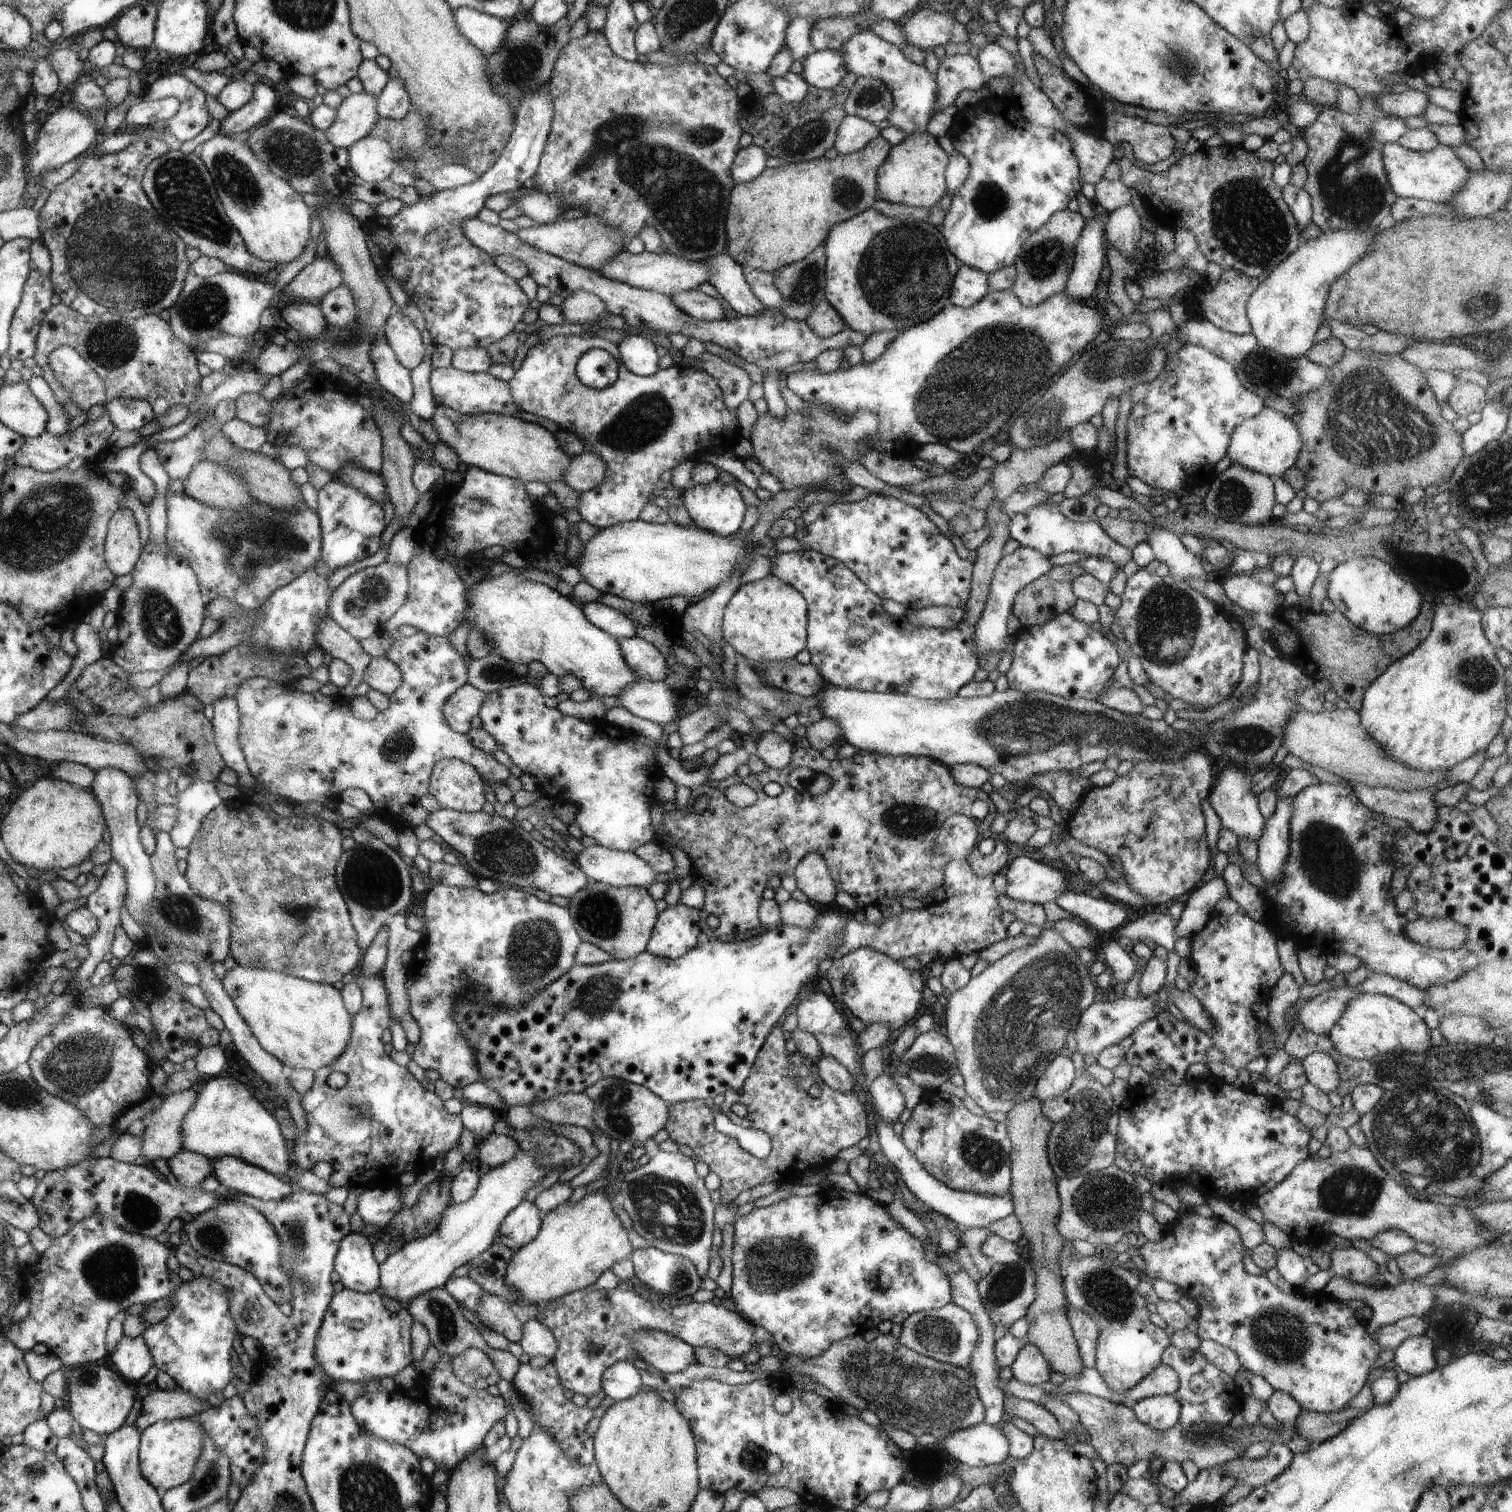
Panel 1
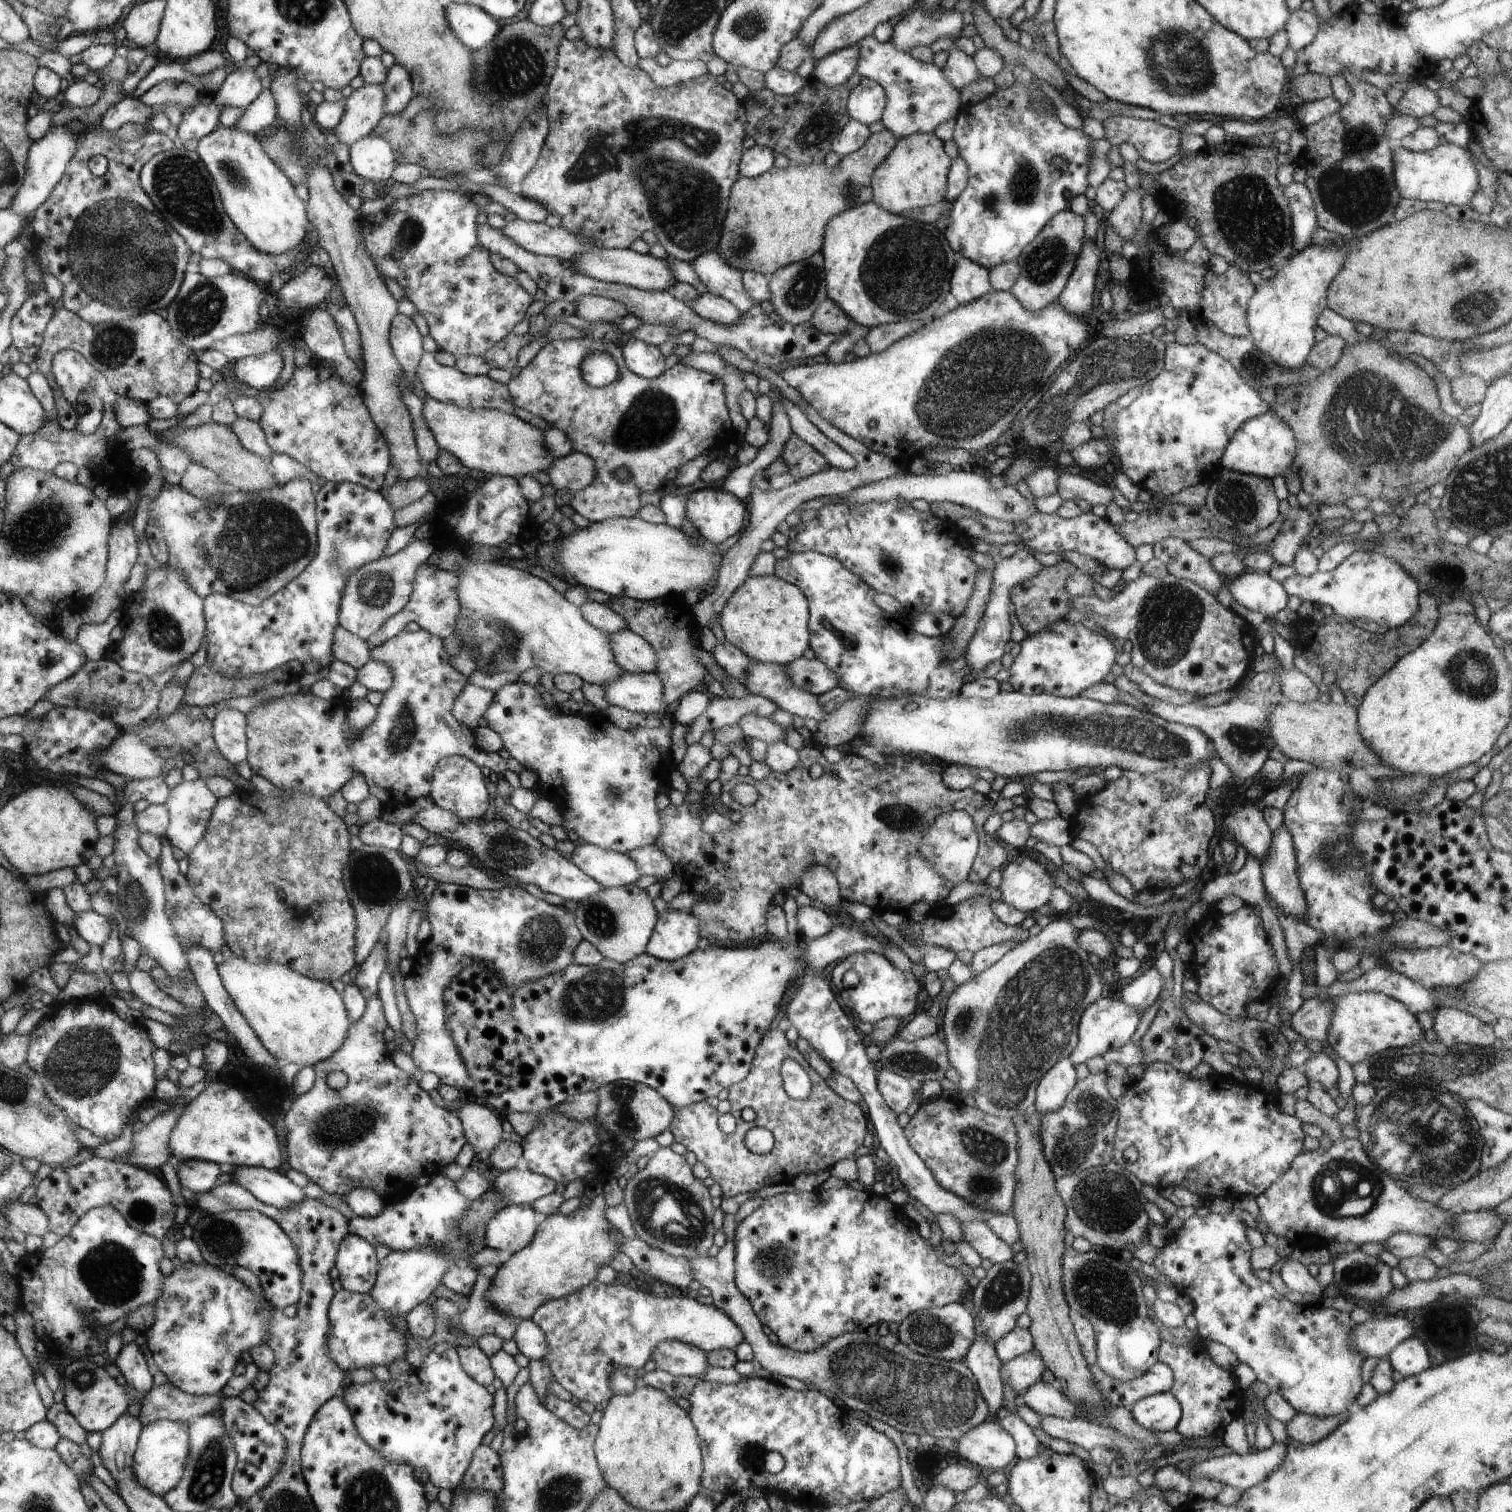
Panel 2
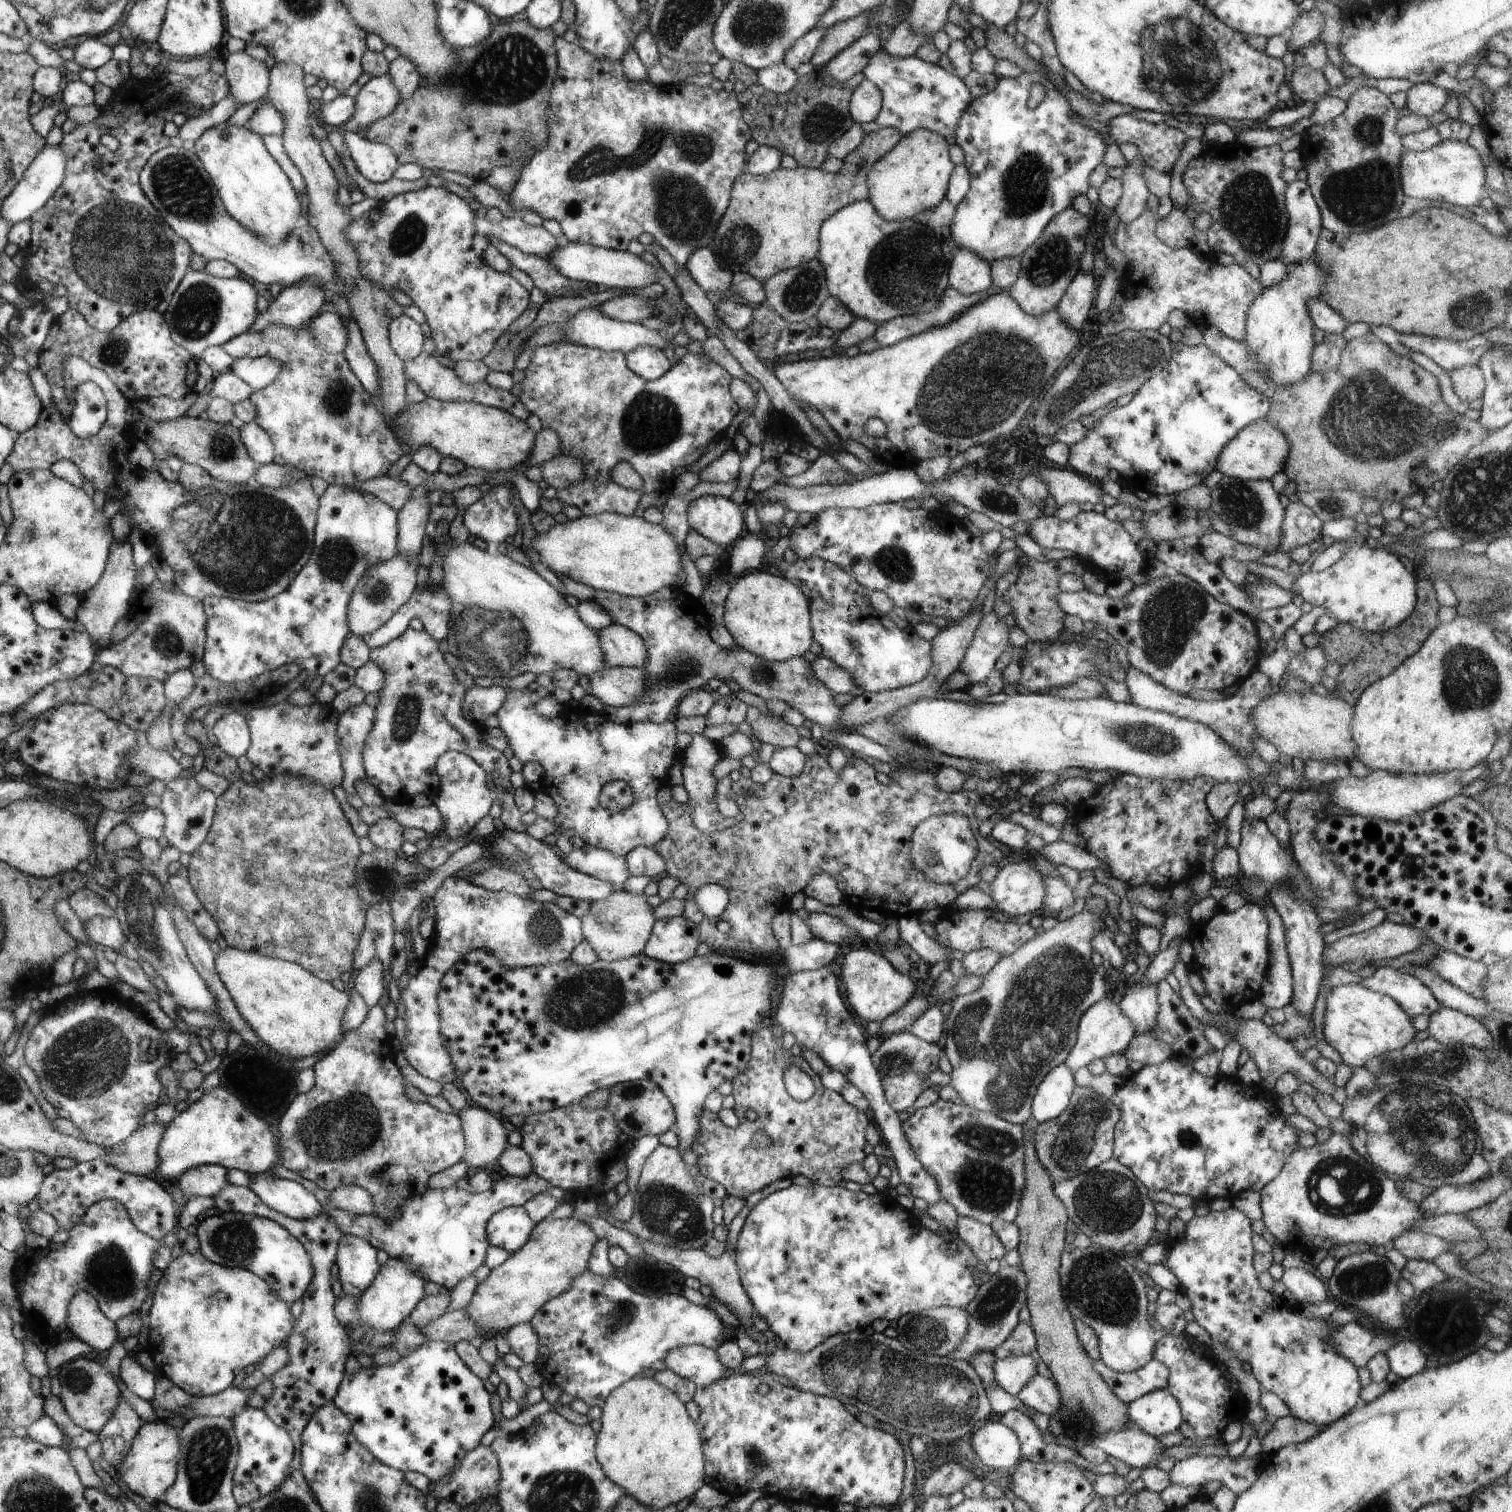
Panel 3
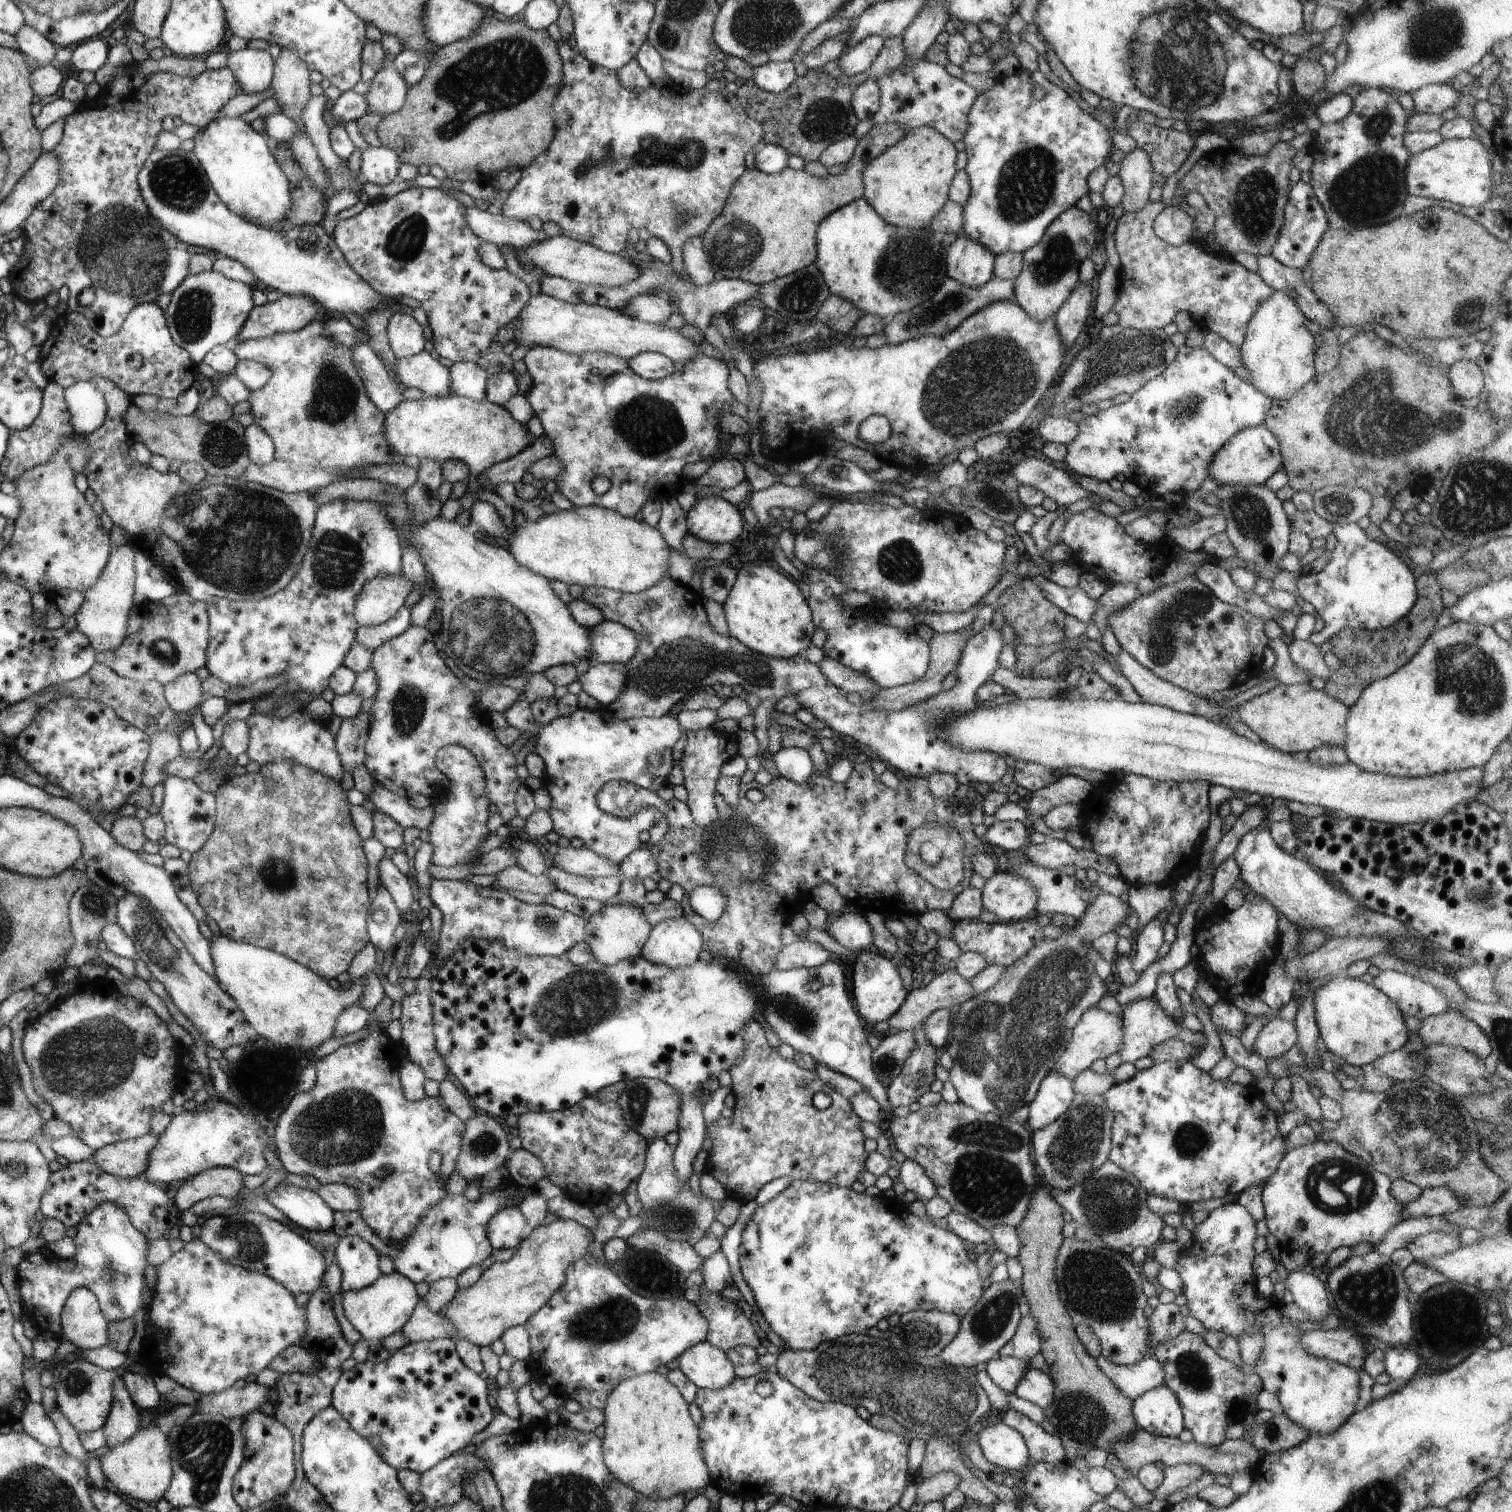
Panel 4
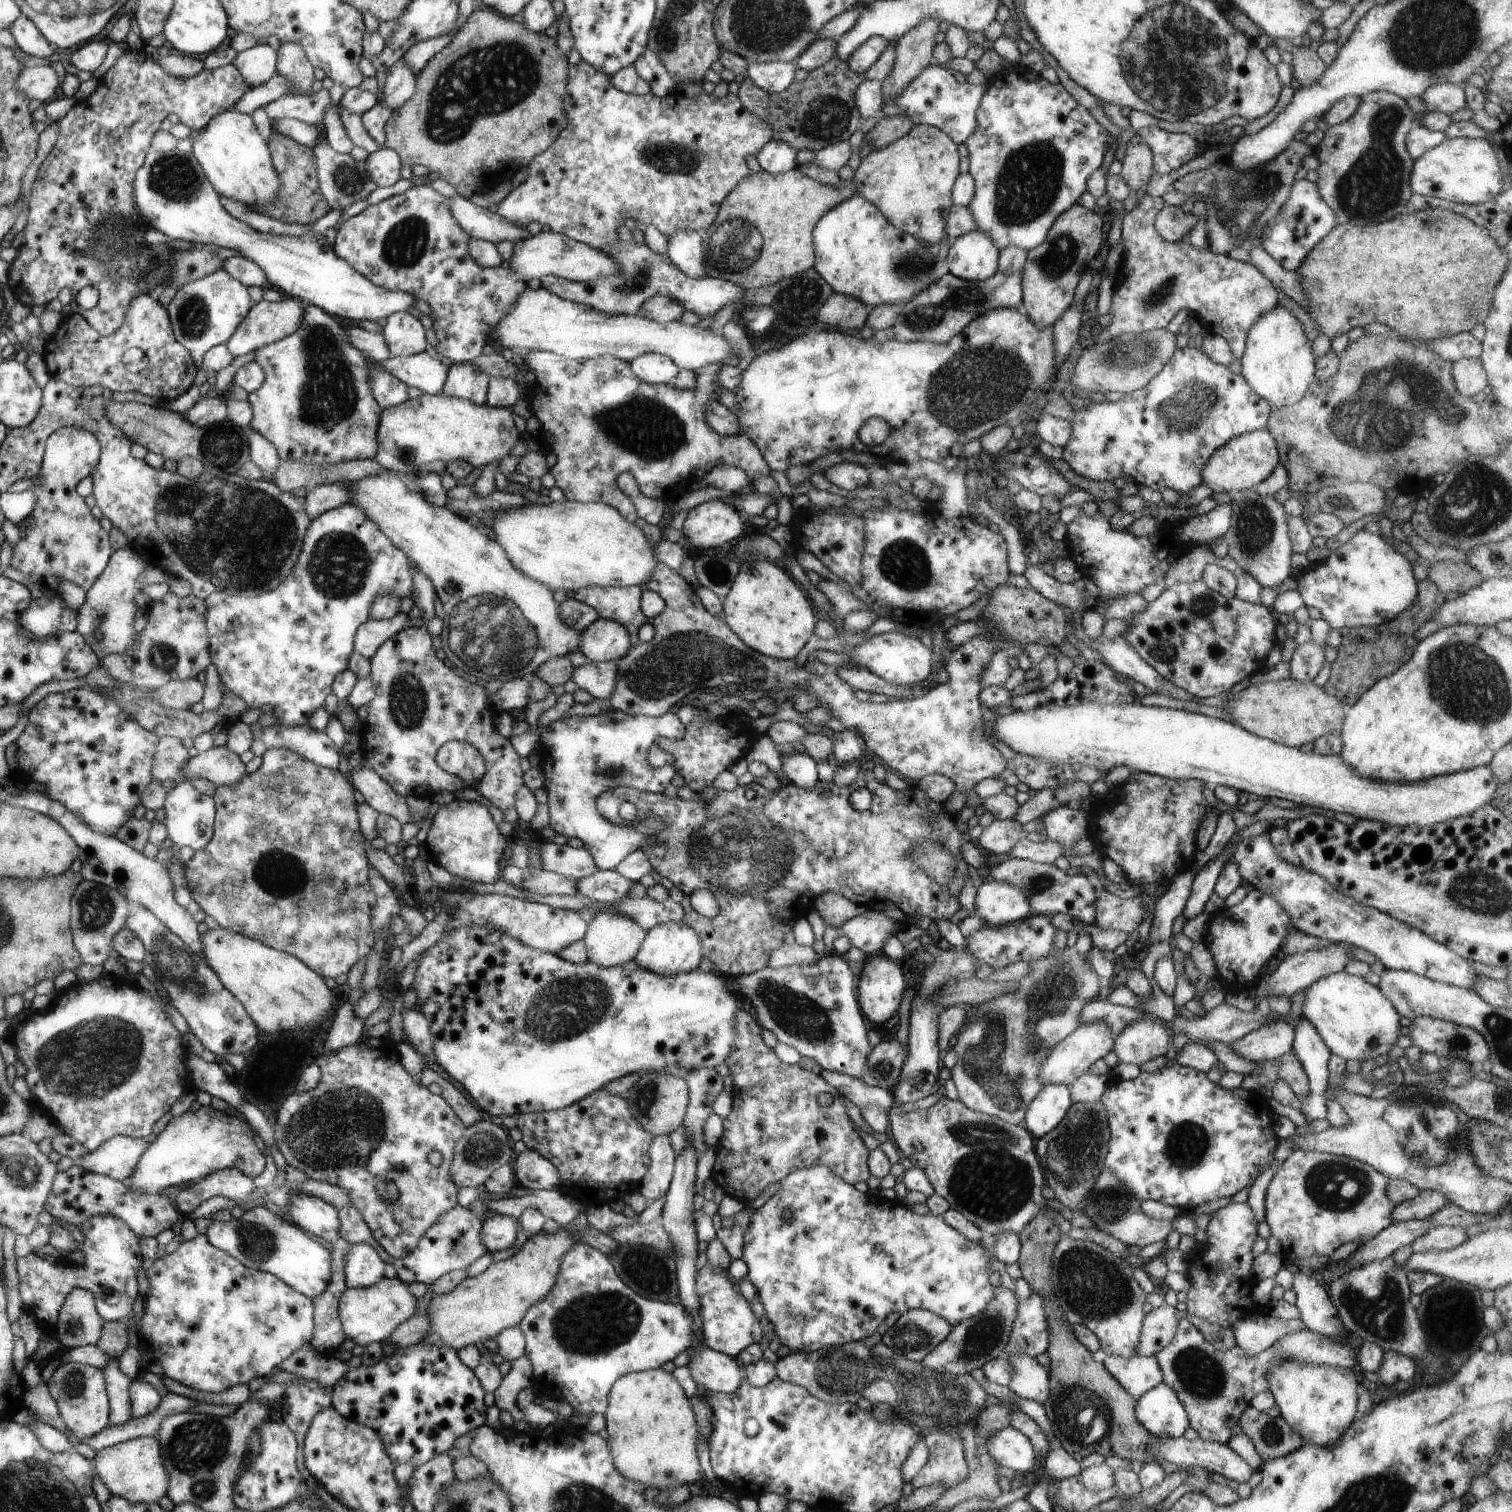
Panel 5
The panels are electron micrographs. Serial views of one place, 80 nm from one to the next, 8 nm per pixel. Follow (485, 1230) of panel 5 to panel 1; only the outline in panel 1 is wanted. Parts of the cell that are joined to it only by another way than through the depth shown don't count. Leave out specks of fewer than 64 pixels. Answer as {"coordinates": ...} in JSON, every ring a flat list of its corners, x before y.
{"coordinates":[[524,1200,513,1208,501,1222,494,1243,500,1243,514,1249,526,1246,540,1232,541,1210,532,1201]]}

